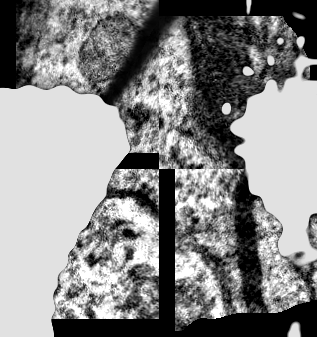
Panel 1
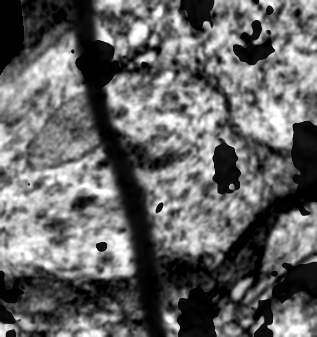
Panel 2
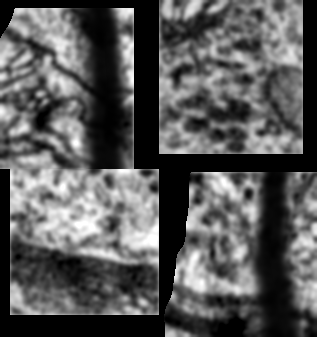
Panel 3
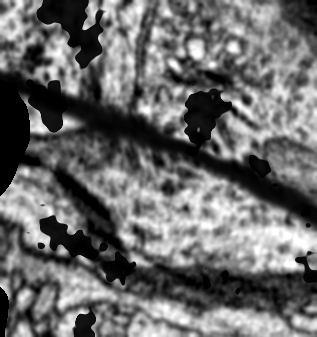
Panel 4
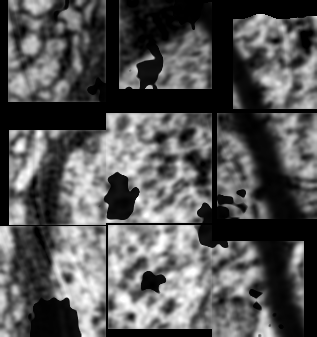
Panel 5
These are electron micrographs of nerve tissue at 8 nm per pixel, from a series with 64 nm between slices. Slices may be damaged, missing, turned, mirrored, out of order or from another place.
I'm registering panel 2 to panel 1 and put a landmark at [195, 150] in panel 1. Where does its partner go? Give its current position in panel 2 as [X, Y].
[188, 237]

